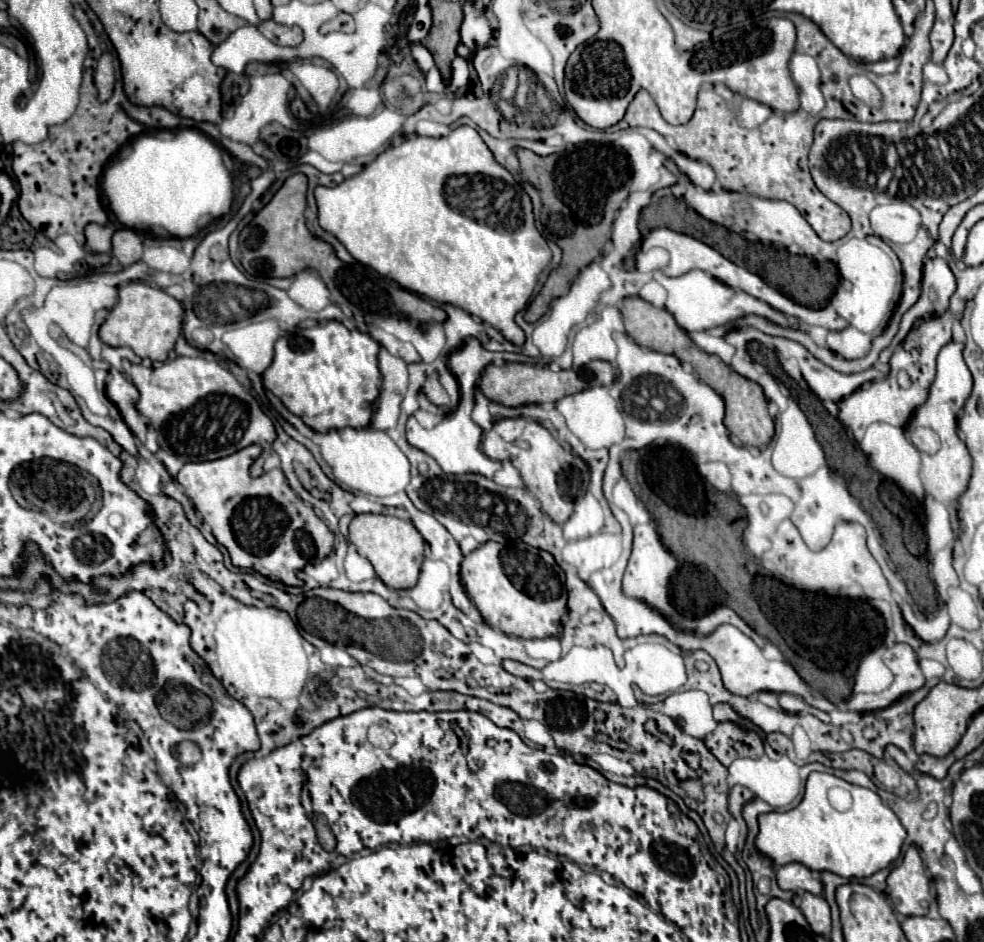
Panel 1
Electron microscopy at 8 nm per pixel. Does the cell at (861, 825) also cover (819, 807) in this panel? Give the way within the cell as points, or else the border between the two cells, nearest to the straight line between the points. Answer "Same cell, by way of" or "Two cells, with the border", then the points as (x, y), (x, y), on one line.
Same cell, by way of (821, 826)

